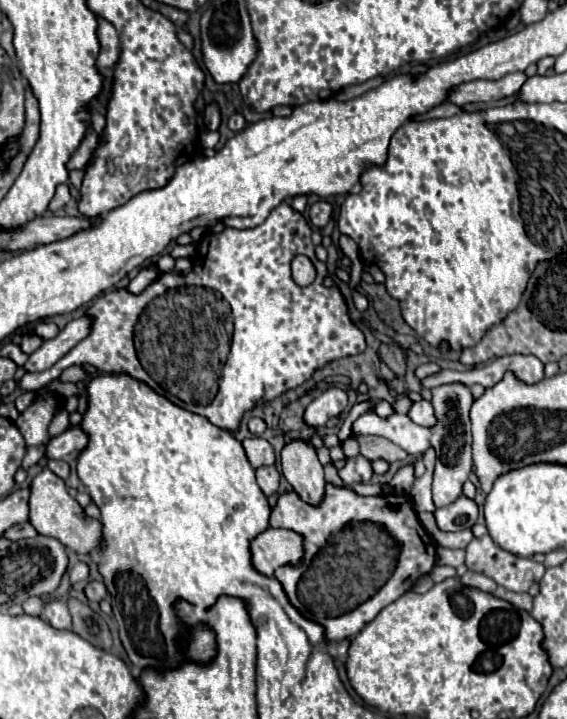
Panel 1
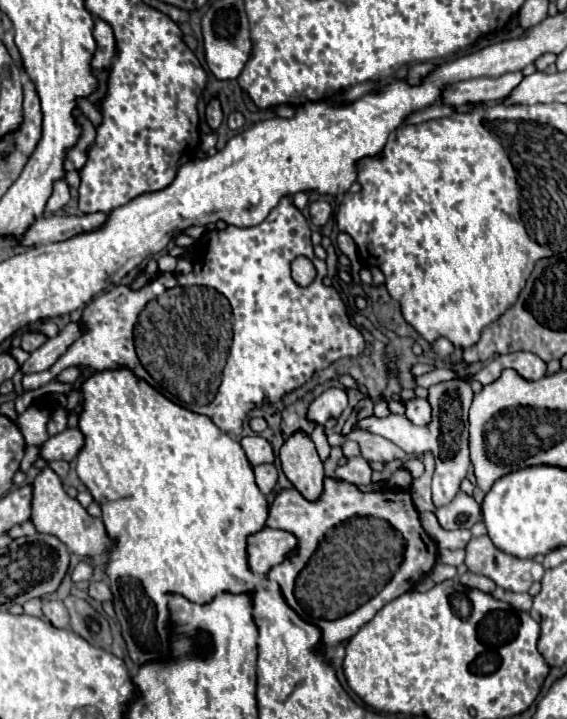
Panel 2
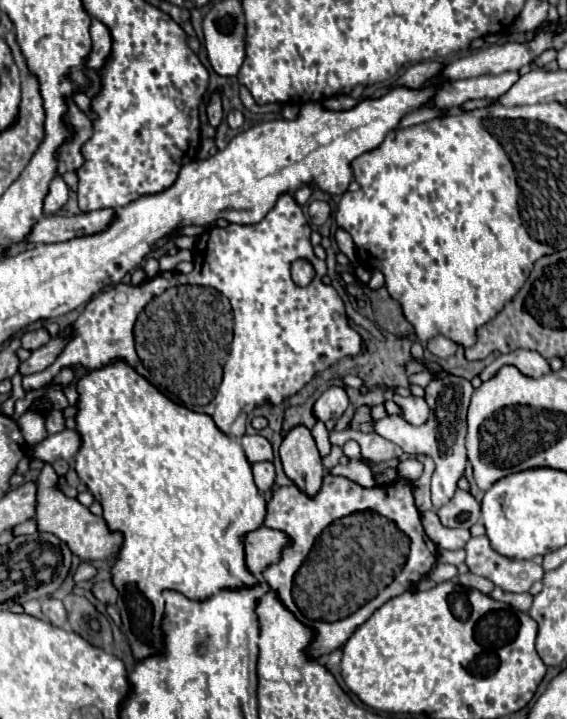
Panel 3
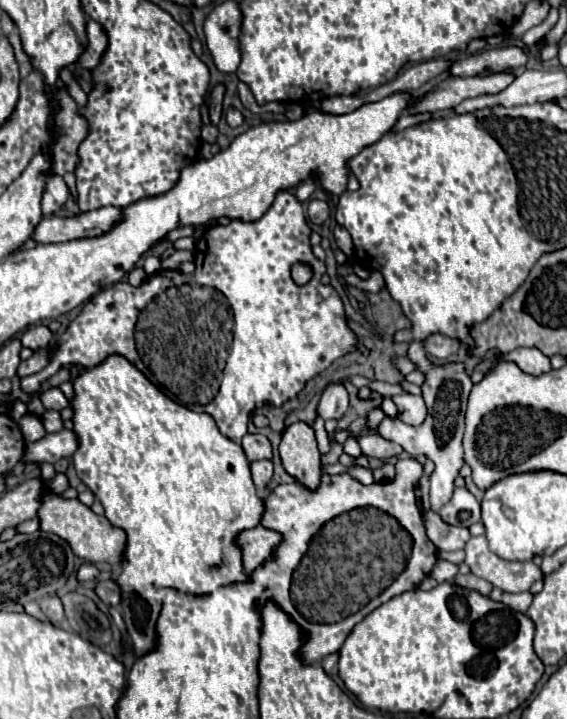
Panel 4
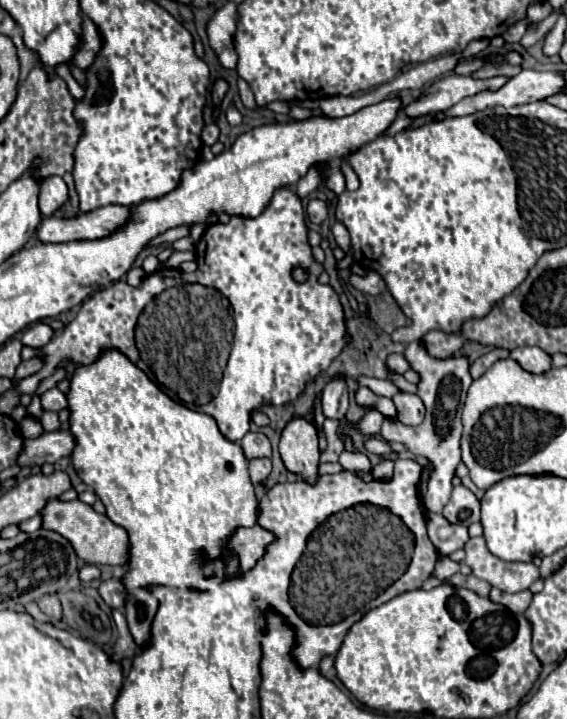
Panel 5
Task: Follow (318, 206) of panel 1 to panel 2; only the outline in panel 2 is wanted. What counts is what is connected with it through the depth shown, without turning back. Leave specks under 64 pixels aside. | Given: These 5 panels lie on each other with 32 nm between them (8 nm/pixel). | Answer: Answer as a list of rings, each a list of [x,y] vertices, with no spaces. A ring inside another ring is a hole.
[[[318,200],[309,205],[310,221],[317,227],[324,226],[332,217],[333,210],[325,200]]]

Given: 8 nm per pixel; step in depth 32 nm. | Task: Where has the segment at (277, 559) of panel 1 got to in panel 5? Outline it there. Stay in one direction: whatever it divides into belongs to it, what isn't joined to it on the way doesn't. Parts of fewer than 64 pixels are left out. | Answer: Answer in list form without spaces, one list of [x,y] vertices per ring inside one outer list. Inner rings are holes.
[[[258,524],[252,528],[236,528],[228,538],[228,552],[236,552],[240,562],[240,572],[248,572],[260,556],[264,556],[266,546],[274,540],[274,536],[260,528]]]

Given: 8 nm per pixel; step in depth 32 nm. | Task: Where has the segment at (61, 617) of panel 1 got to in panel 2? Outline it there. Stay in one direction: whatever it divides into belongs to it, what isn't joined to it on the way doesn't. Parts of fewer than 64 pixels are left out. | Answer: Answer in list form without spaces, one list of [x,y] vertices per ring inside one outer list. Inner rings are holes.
[[[44,600],[42,602],[42,612],[52,622],[52,626],[56,626],[56,628],[66,628],[70,624],[68,610],[60,600]]]

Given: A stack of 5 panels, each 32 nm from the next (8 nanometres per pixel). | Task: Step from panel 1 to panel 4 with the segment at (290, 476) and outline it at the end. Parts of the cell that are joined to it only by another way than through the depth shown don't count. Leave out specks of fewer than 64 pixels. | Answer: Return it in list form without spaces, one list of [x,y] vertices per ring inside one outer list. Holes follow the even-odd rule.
[[[294,422],[282,432],[280,458],[290,476],[314,490],[322,476],[320,452],[314,428],[306,422]]]

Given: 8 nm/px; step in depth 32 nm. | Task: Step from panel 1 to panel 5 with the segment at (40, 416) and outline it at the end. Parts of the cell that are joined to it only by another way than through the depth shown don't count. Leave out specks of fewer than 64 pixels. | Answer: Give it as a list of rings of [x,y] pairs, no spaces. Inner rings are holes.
[[[24,418],[24,420],[20,422],[20,432],[22,432],[24,438],[36,438],[36,436],[40,436],[44,430],[42,430],[40,422],[36,422],[36,420],[32,420],[32,418]]]

